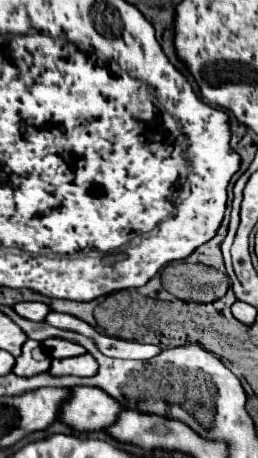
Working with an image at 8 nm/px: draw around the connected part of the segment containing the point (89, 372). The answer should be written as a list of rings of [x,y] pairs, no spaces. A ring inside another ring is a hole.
[[[83,354],[77,358],[53,358],[49,372],[55,376],[63,376],[63,374],[75,374],[75,376],[93,376],[97,374],[99,364],[95,362],[95,358],[91,354]]]

